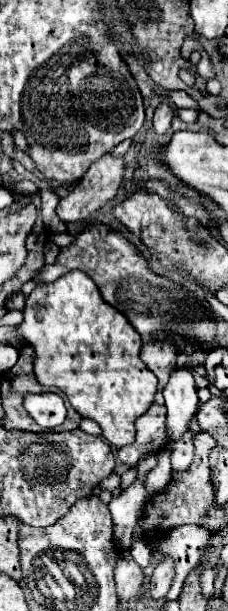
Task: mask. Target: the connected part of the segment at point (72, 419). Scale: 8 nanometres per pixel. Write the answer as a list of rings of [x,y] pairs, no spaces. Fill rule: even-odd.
[[[61,391],[59,392],[59,395],[65,402],[65,406],[67,409],[67,419],[65,419],[65,423],[63,423],[61,427],[55,427],[53,431],[69,431],[69,429],[77,429],[77,427],[79,427],[79,423],[81,423],[81,417],[77,415],[77,411],[73,409],[66,395]]]

